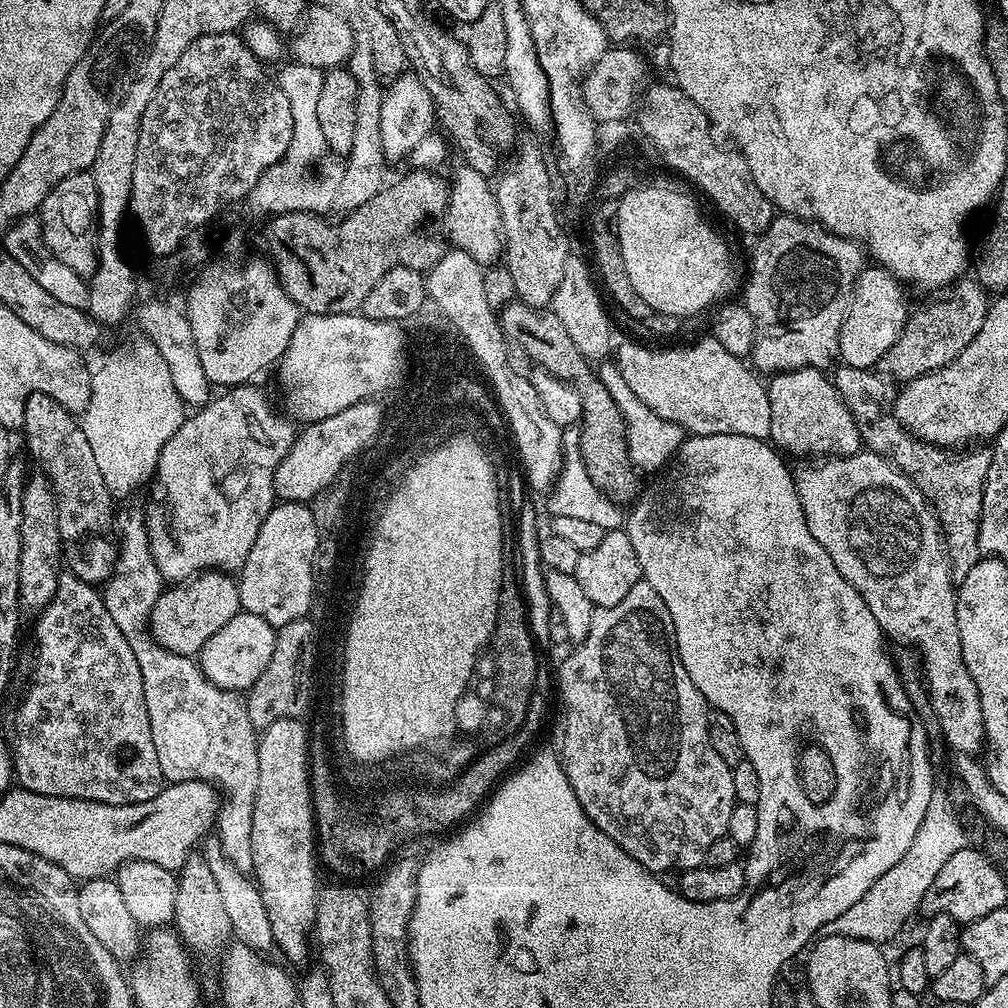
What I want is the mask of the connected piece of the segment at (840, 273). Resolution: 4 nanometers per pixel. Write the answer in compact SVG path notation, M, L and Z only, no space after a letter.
M791 214L773 215L770 226L757 240L760 241L757 242L756 249L752 252L752 265L748 268L748 285L745 286L744 297L742 297L744 307L750 310L750 314L756 320L757 338L750 353L751 363L761 373L768 372L767 374L789 372L795 368L828 370L828 367L830 367L829 369L831 369L833 367L832 359L835 361L840 354L840 331L842 330L842 322L848 313L848 307L852 304L852 292L856 288L856 280L866 267L865 249L857 244L856 241L849 240L847 236L835 236L834 233L827 232L826 229L820 227L817 223L802 220L800 217Z

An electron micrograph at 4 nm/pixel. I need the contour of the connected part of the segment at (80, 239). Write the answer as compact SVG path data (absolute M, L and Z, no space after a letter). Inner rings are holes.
M91 171L76 172L58 182L38 209L40 225L44 227L44 241L48 249L70 270L90 278L98 267L98 190Z

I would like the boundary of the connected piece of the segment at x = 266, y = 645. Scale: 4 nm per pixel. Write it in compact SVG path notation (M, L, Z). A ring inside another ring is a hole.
M240 611L202 650L198 653L198 663L204 676L214 682L222 690L243 693L256 683L259 675L266 670L270 657L274 654L274 642L277 629L266 622L266 618L258 618L258 614Z

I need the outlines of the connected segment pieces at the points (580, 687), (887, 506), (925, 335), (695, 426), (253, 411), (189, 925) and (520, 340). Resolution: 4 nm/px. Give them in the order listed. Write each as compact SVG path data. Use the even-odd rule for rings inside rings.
M647 582L635 584L630 590L630 594L626 594L626 598L622 598L622 602L618 602L614 606L596 608L593 611L590 634L586 634L586 638L579 641L575 647L576 649L561 662L560 680L558 676L560 696L564 699L565 710L568 711L564 716L564 745L558 748L558 755L563 763L566 778L574 790L582 810L590 818L590 822L594 822L594 826L598 826L598 830L602 830L602 834L614 838L614 842L618 842L618 846L622 846L622 850L626 850L626 854L630 854L630 858L642 862L642 866L646 866L646 870L665 874L664 872L670 871L671 868L687 870L701 867L710 846L714 846L714 842L718 842L718 838L728 834L730 814L737 805L734 794L734 778L729 764L722 762L722 758L718 758L714 746L710 746L710 734L708 733L710 705L698 690L698 686L694 686L694 682L690 682L690 674L686 674L686 666L682 666L682 658L676 649L676 627L670 618L670 610L666 606L666 602L662 598L658 598L658 590L654 590L654 586L650 586Z
M867 450L856 452L853 456L824 458L819 462L808 462L805 464L808 464L805 468L799 469L797 467L795 469L794 475L798 498L802 502L802 510L806 514L806 522L808 523L810 534L814 534L814 538L818 538L818 542L822 542L822 550L826 550L826 554L830 554L830 562L834 562L834 566L838 566L842 578L846 578L846 582L850 582L850 586L854 586L854 590L858 590L858 594L862 594L866 606L870 606L870 614L874 614L874 618L878 622L881 633L889 641L897 640L898 643L904 644L900 646L912 646L908 644L916 644L917 649L915 648L915 651L918 653L918 660L922 665L922 680L926 685L926 698L930 704L932 702L932 710L937 718L940 719L940 730L944 734L945 740L954 751L961 752L959 754L961 757L979 757L979 752L981 751L981 755L986 748L980 691L970 674L970 670L966 666L966 662L962 658L962 642L960 641L958 622L956 621L957 585L952 578L952 567L948 561L948 549L944 546L944 533L940 531L940 521L936 519L936 514L932 511L931 504L918 491L915 484L891 460Z
M961 278L951 285L944 295L929 299L932 301L922 305L917 312L915 309L909 315L908 324L898 342L894 342L894 346L890 346L886 354L882 354L878 368L889 381L907 382L924 376L927 372L944 368L950 362L954 362L954 358L958 358L958 354L962 354L962 350L966 350L966 346L974 342L974 334L982 330L982 322L986 322L990 296L981 284L972 278Z
M708 338L689 348L643 348L640 344L624 344L619 348L620 345L615 349L614 360L620 365L632 396L646 402L646 406L662 418L673 420L685 433L698 436L742 434L746 438L769 439L770 398L765 381L760 381L761 377L741 357L730 354L722 342Z
M249 382L221 391L224 393L217 400L216 397L209 399L203 408L185 415L182 426L178 426L178 430L174 430L174 438L170 438L170 442L166 442L166 446L162 446L162 454L158 458L154 473L156 489L152 492L153 504L146 508L146 523L148 525L148 545L152 551L154 562L160 571L160 576L165 582L191 580L193 576L199 576L205 570L219 570L229 574L239 573L250 554L250 546L254 546L254 538L258 538L258 530L262 530L262 522L266 522L270 510L277 503L276 467L292 449L292 443L296 440L298 432L297 429L292 429L294 427L293 421L279 411L276 413L272 409L271 402L268 401L267 394L262 389L255 388L256 386L255 383Z
M193 854L179 868L176 876L176 914L174 926L185 945L197 957L223 953L232 936L230 918L222 907L222 897L218 882L214 882L214 873L205 862L203 855Z
M513 302L499 309L498 319L504 335L513 345L525 348L531 363L537 369L549 372L551 376L566 381L573 386L579 386L582 398L583 417L578 425L580 433L580 457L584 459L586 470L609 500L624 506L637 499L642 484L636 481L638 469L632 463L632 454L628 447L628 430L626 416L619 408L617 397L608 393L608 387L599 378L594 378L594 372L588 369L589 357L584 356L574 346L570 334L566 334L566 326L558 319L555 312L531 308L529 304Z

